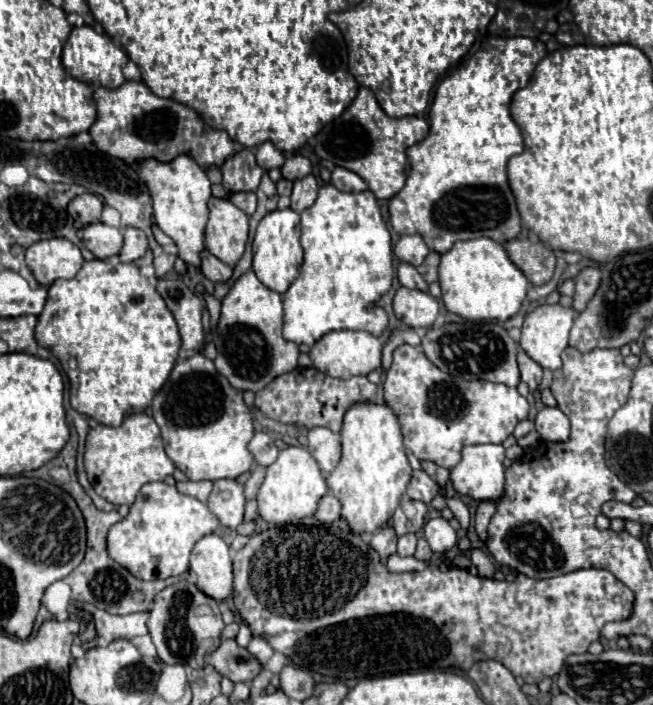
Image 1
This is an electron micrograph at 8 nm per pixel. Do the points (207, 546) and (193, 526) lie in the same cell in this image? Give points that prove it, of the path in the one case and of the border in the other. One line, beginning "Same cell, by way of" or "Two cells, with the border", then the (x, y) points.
Two cells, with the border (190, 573), (189, 558), (191, 557), (191, 552), (194, 548), (194, 545), (198, 541), (200, 541), (202, 537), (207, 537), (212, 533), (220, 533)

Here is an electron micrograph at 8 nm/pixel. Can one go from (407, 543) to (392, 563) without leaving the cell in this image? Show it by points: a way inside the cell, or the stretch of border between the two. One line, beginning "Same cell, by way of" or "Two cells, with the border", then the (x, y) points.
Two cells, with the border (396, 552), (398, 553), (398, 555), (400, 555), (400, 557), (414, 556)

